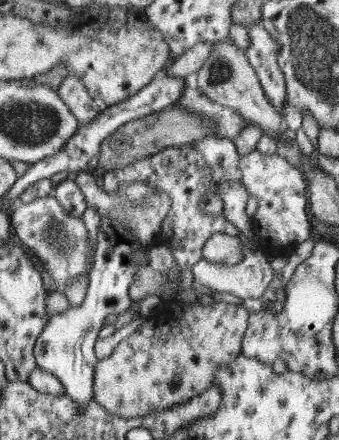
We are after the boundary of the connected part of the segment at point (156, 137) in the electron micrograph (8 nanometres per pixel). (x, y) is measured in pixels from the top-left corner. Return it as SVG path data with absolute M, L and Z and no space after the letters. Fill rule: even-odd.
M172 104L160 112L149 114L141 118L136 118L119 126L108 139L104 139L99 149L99 166L106 171L118 170L128 166L134 160L146 158L152 154L160 153L171 146L190 145L206 136L216 136L216 125L218 122L214 118L206 120L202 114L188 112L180 104Z

